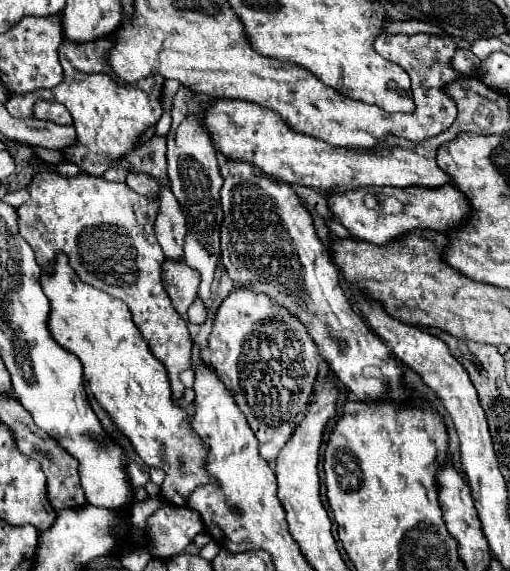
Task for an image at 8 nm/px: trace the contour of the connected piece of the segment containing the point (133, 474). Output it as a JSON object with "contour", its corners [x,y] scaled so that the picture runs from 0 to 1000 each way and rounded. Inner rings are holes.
{"contour":[[[253,807],[253,811],[249,811],[245,825],[249,825],[253,846],[257,846],[261,853],[280,853],[280,849],[292,842],[292,828],[288,828],[288,825],[280,825],[280,821],[276,821],[269,811],[261,811],[261,807]]]}

